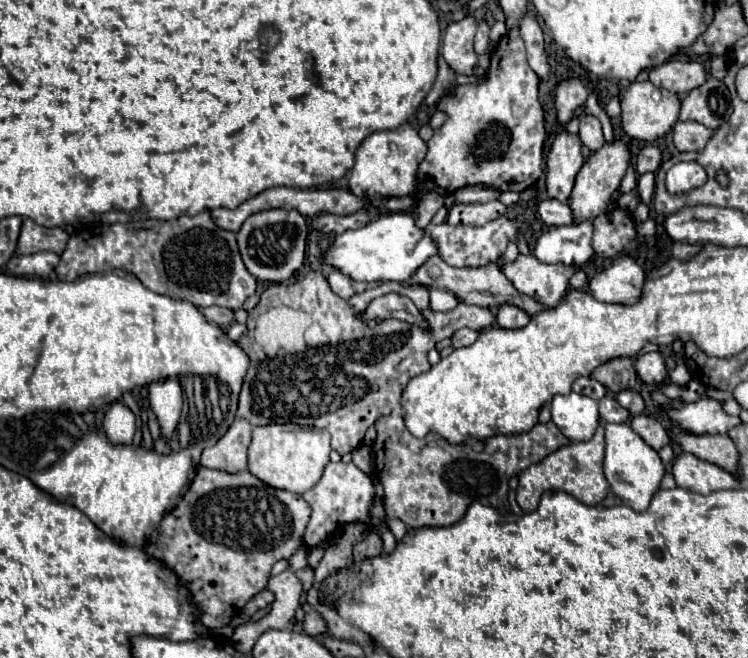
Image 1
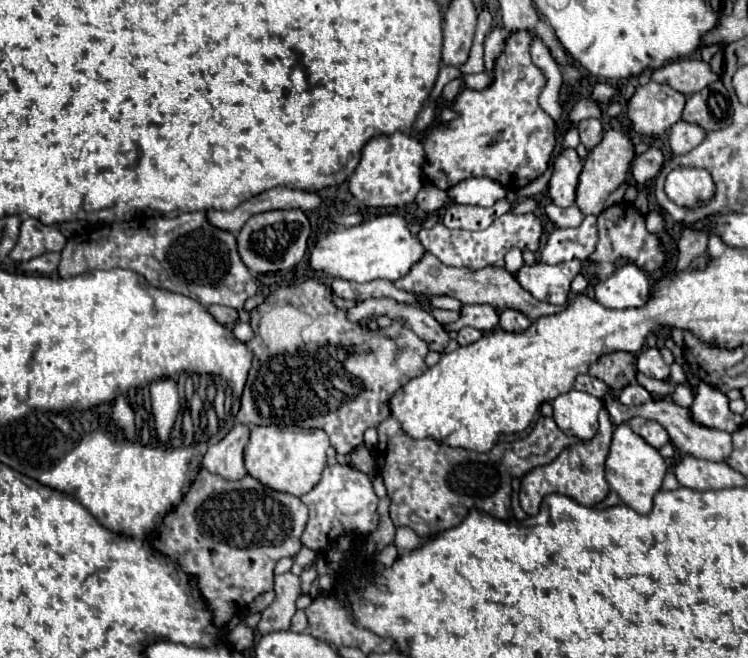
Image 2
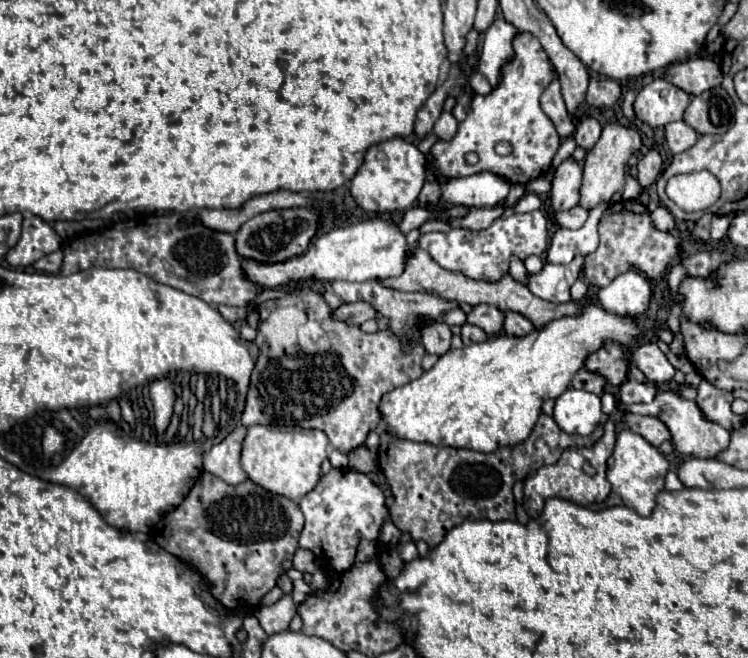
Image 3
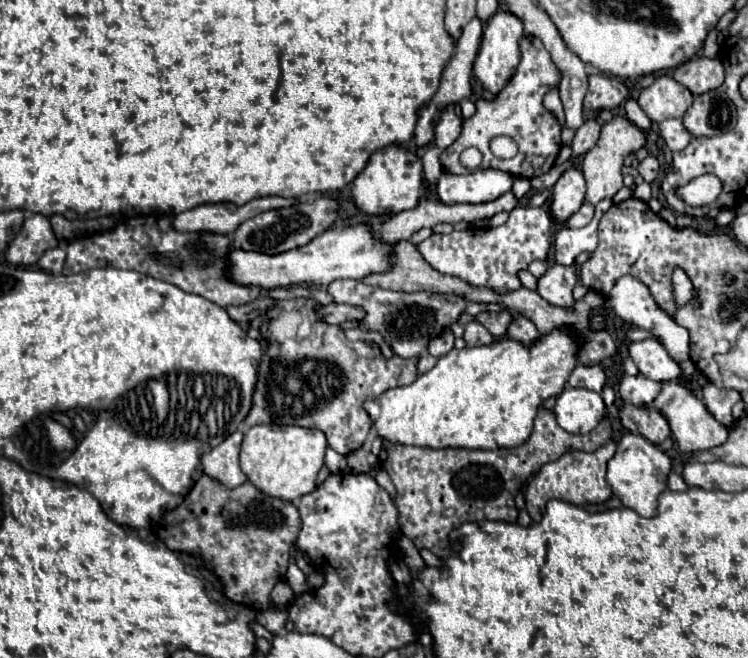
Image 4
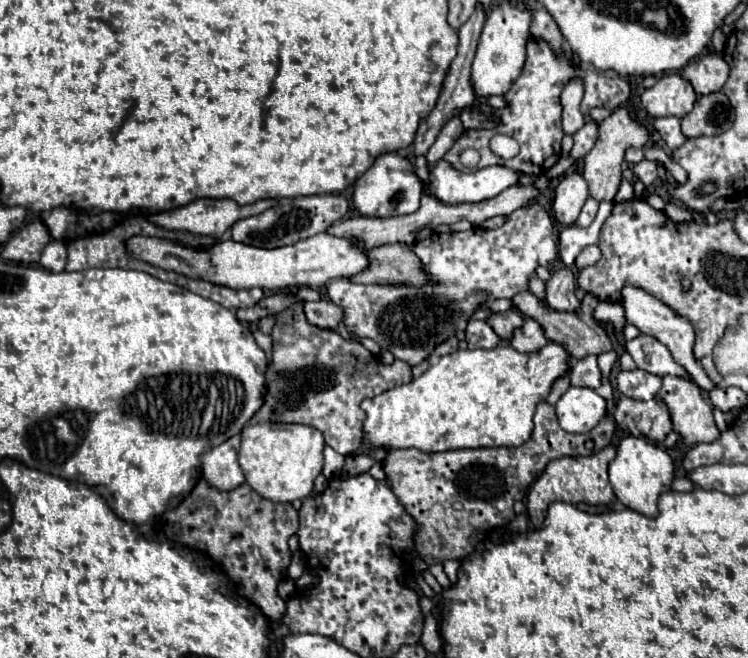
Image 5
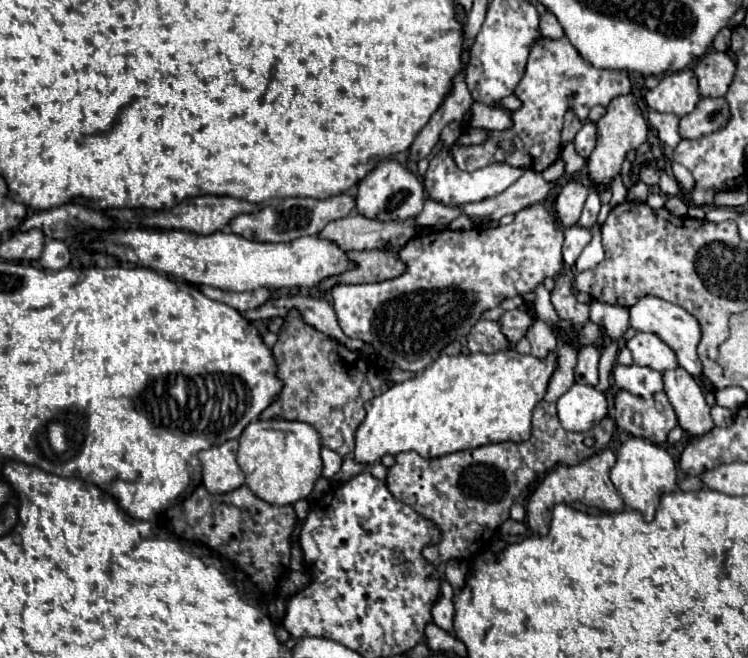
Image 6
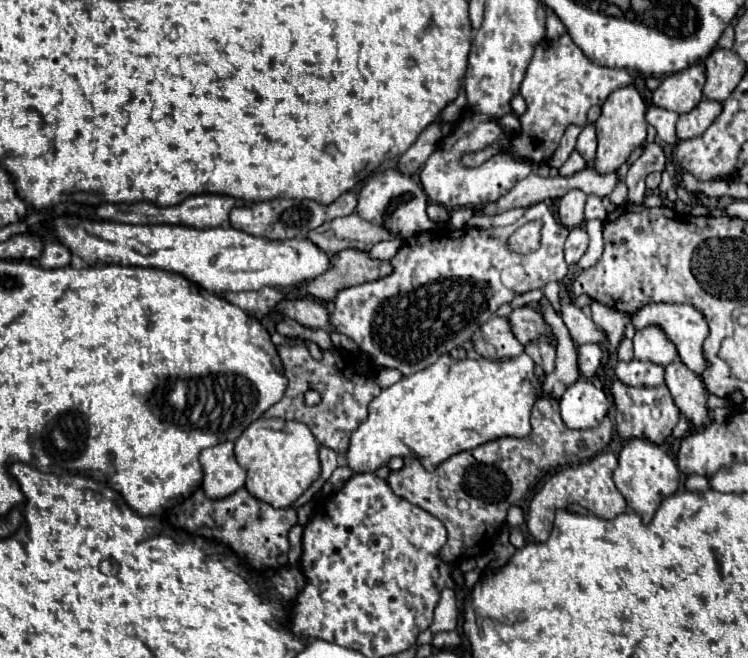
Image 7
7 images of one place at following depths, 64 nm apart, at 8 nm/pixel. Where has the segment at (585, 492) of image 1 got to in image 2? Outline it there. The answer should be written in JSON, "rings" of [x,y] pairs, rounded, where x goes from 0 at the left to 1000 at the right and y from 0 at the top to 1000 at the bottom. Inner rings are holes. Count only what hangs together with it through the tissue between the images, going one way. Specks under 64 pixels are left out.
{"rings":[[[806,619],[799,632],[799,660],[786,669],[786,672],[773,672],[762,681],[757,681],[743,699],[738,699],[738,705],[727,705],[727,708],[719,708],[719,711],[711,711],[701,726],[698,726],[698,739],[695,739],[695,769],[698,775],[706,781],[706,784],[714,784],[719,781],[719,769],[725,763],[727,754],[738,751],[738,748],[746,748],[746,751],[754,751],[754,754],[762,754],[767,757],[770,763],[781,766],[781,769],[794,769],[799,763],[805,763],[813,751],[813,733],[807,729],[807,702],[810,702],[810,693],[813,693],[813,681],[816,681],[816,666],[818,666],[818,650],[822,646],[816,640],[813,626]],[[762,684],[770,684],[773,693],[775,693],[775,711],[765,711],[762,702],[759,702],[759,690]]]}

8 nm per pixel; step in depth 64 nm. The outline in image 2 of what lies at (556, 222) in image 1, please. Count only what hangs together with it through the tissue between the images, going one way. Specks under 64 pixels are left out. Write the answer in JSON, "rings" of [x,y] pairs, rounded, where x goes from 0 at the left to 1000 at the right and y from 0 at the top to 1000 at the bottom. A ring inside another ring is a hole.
{"rings":[[[730,310],[727,313],[727,325],[746,347],[770,347],[781,334],[781,325],[770,313],[749,316],[743,310]]]}

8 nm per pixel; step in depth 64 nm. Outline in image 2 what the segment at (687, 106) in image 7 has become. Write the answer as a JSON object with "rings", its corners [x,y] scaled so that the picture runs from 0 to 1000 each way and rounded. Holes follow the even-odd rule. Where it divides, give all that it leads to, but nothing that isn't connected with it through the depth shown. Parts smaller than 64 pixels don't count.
{"rings":[[[866,125],[853,131],[845,149],[837,155],[837,173],[845,185],[845,198],[861,207],[888,204],[912,176],[917,149],[890,128]]]}

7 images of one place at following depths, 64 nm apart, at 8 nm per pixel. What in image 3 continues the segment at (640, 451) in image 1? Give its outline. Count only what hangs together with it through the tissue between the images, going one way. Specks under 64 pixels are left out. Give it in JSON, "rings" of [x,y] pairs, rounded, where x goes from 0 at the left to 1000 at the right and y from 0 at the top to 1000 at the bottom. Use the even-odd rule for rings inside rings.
{"rings":[[[834,650],[824,663],[821,687],[813,696],[810,726],[818,736],[818,748],[826,751],[840,772],[850,775],[856,784],[869,784],[877,769],[877,751],[888,745],[890,717],[893,717],[893,699],[888,696],[888,690],[877,678],[866,675],[856,660],[848,660],[845,653]]]}

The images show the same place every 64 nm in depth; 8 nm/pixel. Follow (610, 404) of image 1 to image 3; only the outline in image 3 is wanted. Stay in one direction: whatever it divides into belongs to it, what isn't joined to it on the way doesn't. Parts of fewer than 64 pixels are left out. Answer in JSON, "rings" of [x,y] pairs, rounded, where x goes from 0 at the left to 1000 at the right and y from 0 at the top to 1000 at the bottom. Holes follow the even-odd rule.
{"rings":[[[888,593],[882,599],[877,599],[877,605],[869,614],[826,614],[826,620],[832,626],[845,626],[845,629],[861,629],[861,632],[877,632],[880,638],[885,638],[898,663],[898,675],[909,690],[922,690],[928,696],[957,696],[968,681],[973,681],[973,669],[976,669],[976,657],[968,653],[965,647],[947,641],[941,635],[941,629],[936,626],[936,620],[930,617],[930,611],[925,608],[914,608],[909,605],[901,593]]]}

